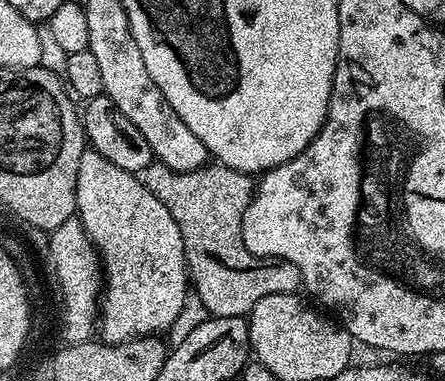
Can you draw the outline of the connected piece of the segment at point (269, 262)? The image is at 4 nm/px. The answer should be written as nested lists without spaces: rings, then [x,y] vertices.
[[[157,159],[150,162],[147,169],[140,174],[144,187],[172,211],[172,219],[176,219],[176,227],[180,227],[180,235],[184,239],[188,281],[192,293],[211,317],[246,317],[264,295],[284,295],[298,293],[303,288],[302,276],[296,263],[288,263],[282,257],[257,257],[244,247],[242,242],[242,220],[248,203],[254,198],[256,181],[251,174],[229,169],[226,165],[207,163],[200,169],[187,173],[172,171]]]

